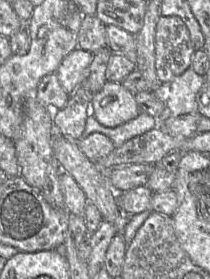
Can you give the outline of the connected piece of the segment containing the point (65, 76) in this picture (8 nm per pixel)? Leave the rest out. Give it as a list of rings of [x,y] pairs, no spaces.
[[[76,48],[62,60],[56,74],[69,95],[85,82],[93,56],[91,52]]]

